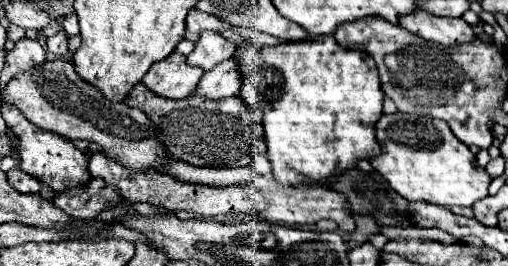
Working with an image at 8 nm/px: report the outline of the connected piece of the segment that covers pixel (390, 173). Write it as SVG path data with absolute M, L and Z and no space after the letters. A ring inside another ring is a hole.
M401 113L381 115L375 123L375 133L381 153L371 157L369 163L401 197L445 207L471 207L475 201L487 197L487 187L491 183L489 173L477 165L475 155L451 133L445 121L431 119L429 127L421 117L405 117Z

